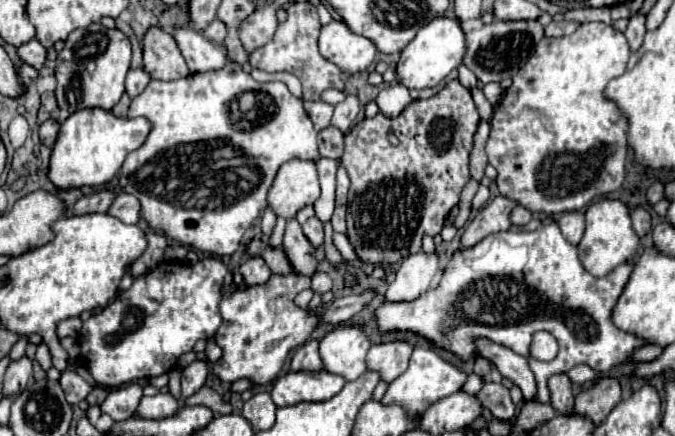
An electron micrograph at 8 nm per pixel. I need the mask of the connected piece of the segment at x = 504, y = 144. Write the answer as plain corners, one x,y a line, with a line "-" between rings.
591,22
591,24
581,24
573,34
569,36
561,36
561,38
543,38
533,54
533,58
529,58
529,62
519,70
517,76
513,76
513,84
505,90
505,98
501,100
501,104
497,106
493,118
491,118
491,134
487,140
487,154
489,154
489,164
497,168
499,176
497,176
497,186
499,192
517,202
519,206
531,210
531,212
543,212
543,214
559,214
559,212
571,212
571,210
581,210
587,204
591,204
595,198
599,198
601,194
607,192
615,192
623,180
625,180
625,158
627,158
627,120
621,114
621,110
617,108
615,102
607,100
603,96
605,84
611,78
617,78
625,72
627,60
631,56
627,38
623,32
613,30
613,26
607,26
603,22

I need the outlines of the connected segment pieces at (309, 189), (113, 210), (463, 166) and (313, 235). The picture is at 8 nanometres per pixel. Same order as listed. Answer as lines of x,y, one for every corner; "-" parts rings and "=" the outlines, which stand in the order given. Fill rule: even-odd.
291,160
283,164
269,188
269,208
283,218
295,218
295,214
303,208
313,204
319,198
319,180
317,180
317,168
315,162
309,160
=
121,192
121,194
117,194
115,200
111,202
107,214
119,218
119,220
125,222
125,224
137,224
137,220
139,220
139,210
141,210
141,206
139,206
137,198
131,196
131,194
=
453,80
449,82
439,94
431,96
429,100
415,100
413,104
409,104
401,116
395,120
383,116
383,114
377,114
375,118
365,118
361,122
357,122
353,126
353,130
345,136
345,150
343,150
343,166
349,174
349,180
351,180
351,186
349,186
349,204
347,204
347,238
349,242
355,246
359,258
363,262
371,262
371,264
395,264
411,254
417,254
421,250
421,238
425,234
429,236
437,236
445,224
445,218
449,216
451,208
459,204
459,194
463,190
463,186
467,184
469,180
469,152
471,152
471,146
473,146
473,134
477,130
477,124
479,124
479,114
477,114
477,108
473,104
473,98
471,98
471,92
461,86
459,80
-
393,130
399,138
399,144
397,146
391,146
389,144
389,138
387,138
387,132
=
309,218
305,224
303,224
303,232
305,232
305,236
311,240
311,244
313,246
323,246
323,224
321,224
321,220
319,218

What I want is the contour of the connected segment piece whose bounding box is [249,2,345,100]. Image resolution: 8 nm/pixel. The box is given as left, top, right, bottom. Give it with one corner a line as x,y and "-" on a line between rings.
293,2
287,8
287,14
289,14
287,20
283,24
279,24
271,42
267,42
265,46
261,46
249,54
249,64
263,72
295,74
303,84
303,100
319,100
321,92
327,88
343,90
343,86
345,86
343,72
337,66
333,66
331,62
327,62
325,58
321,58
321,54
317,50
317,36
321,30
317,8
309,2

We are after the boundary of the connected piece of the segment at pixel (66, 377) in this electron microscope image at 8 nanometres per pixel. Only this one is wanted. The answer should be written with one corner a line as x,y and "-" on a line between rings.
65,370
61,374
61,380
59,380
63,392
65,392
65,398
69,404
77,404
81,400
85,400
85,396
91,392
93,386
89,386
77,372
71,372
71,370

